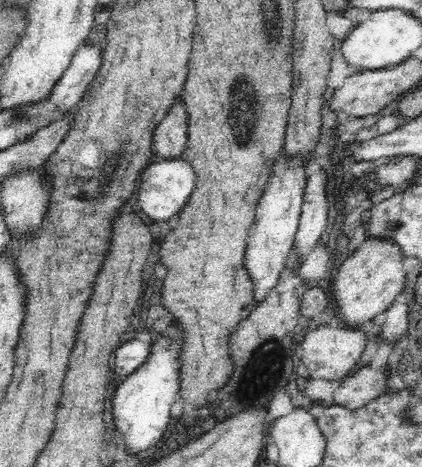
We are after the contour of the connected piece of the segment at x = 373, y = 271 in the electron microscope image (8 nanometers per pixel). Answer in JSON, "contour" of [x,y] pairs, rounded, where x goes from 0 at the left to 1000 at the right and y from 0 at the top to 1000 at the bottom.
{"contour":[[[891,501],[867,505],[858,522],[810,557],[787,621],[825,700],[884,683],[934,647],[962,608],[962,582],[953,574],[957,550],[953,529],[927,505]]]}

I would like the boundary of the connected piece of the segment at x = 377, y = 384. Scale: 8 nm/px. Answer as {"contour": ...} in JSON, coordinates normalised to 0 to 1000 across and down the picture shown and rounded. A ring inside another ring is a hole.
{"contour":[[[919,777],[905,788],[886,788],[872,779],[836,792],[834,801],[808,814],[791,844],[794,865],[844,876],[884,861],[919,835],[927,799],[929,788]]]}

